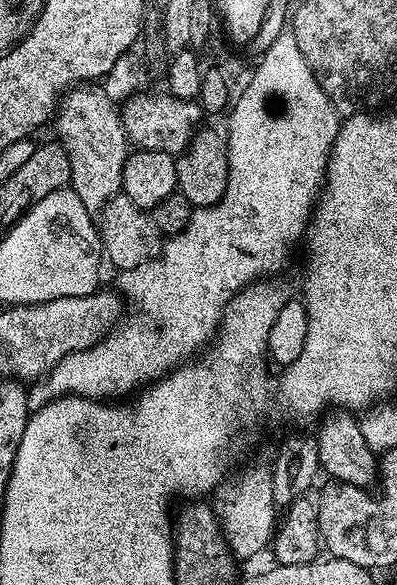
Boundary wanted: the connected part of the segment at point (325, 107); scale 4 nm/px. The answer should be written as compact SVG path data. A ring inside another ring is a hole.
M285 29L282 35L270 41L269 48L253 67L251 85L243 89L228 115L227 193L223 193L214 207L196 208L191 221L187 221L187 229L168 236L159 254L148 263L116 276L116 290L137 315L126 314L98 343L63 357L48 375L34 382L33 391L31 387L28 392L30 408L46 407L51 400L65 395L113 401L118 398L116 395L136 392L162 375L168 375L174 367L192 360L216 336L225 307L244 287L273 277L276 271L284 269L293 243L302 242L309 226L309 216L313 214L325 182L325 170L339 126L337 109L327 93L323 93L315 73L311 73L311 65L307 65L307 57L303 57L292 30Z

